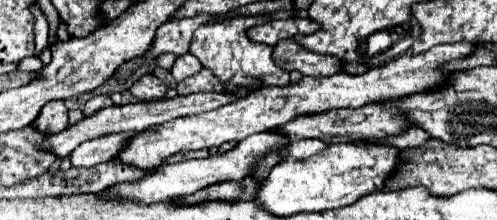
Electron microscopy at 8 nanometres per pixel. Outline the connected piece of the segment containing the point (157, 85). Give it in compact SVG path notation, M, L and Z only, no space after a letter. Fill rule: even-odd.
M146 73L130 87L130 93L138 99L160 99L166 93L166 83L160 81L154 73Z

